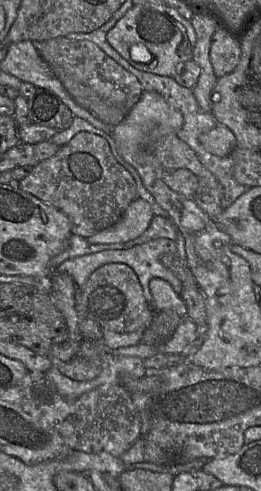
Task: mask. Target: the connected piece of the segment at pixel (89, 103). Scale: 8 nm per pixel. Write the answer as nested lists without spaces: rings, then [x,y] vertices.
[[[57,37],[33,43],[42,59],[51,67],[76,103],[104,123],[113,126],[119,124],[139,101],[144,91],[136,76],[125,70],[91,41]]]

